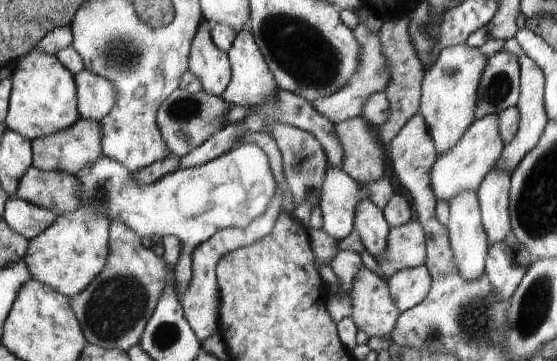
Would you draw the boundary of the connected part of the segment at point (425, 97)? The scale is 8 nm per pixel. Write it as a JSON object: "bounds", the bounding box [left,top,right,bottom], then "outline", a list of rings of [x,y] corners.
{"bounds":[418,43,488,155],"outline":[[[467,43],[457,44],[442,48],[431,69],[424,73],[418,112],[425,118],[437,155],[449,151],[476,120],[477,88],[488,59]]]}

